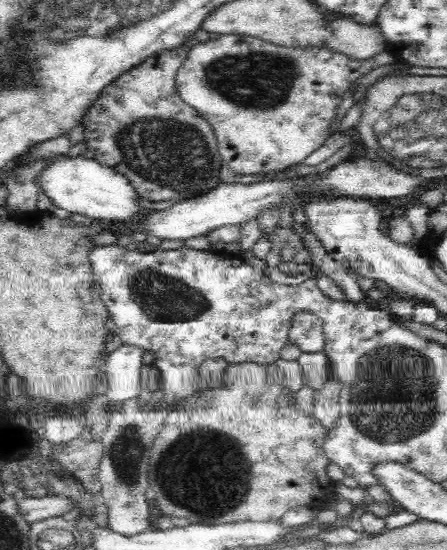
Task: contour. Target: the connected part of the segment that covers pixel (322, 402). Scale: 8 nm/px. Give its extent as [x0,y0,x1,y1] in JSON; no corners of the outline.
[314,365,342,434]

